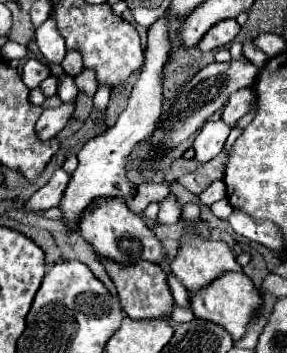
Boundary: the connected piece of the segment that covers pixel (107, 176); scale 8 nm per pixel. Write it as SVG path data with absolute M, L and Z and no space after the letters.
M159 17L147 31L147 49L145 49L145 65L141 69L141 75L137 83L133 85L129 105L127 109L119 115L117 125L111 127L107 133L89 139L81 151L77 153L79 167L71 175L71 181L61 197L59 209L63 215L63 225L69 229L77 231L77 219L79 213L89 205L91 199L95 197L115 197L115 195L125 195L131 197L133 189L131 183L125 175L125 161L133 147L149 137L153 133L153 127L157 125L161 113L163 113L163 99L161 99L161 89L163 89L163 69L171 59L171 41L169 41L169 17Z

